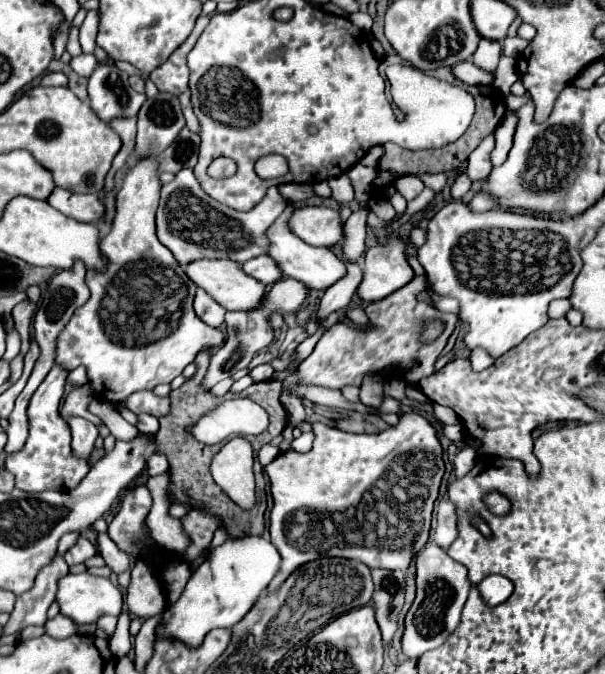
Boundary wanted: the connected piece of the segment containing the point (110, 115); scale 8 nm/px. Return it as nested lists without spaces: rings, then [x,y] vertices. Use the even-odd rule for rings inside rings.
[[[99,64],[89,78],[91,110],[107,124],[115,118],[137,116],[145,98],[145,94],[139,94],[129,86],[127,74],[115,66]]]

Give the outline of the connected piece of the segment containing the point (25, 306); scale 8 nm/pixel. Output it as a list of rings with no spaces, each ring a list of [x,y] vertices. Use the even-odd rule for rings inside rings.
[[[25,300],[25,302],[19,302],[11,316],[15,320],[15,330],[19,332],[19,338],[21,338],[21,354],[25,354],[29,350],[29,340],[31,340],[31,318],[37,310],[37,304],[33,304],[31,300]]]

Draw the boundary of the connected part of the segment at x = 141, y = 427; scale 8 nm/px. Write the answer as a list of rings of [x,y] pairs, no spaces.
[[[139,414],[137,418],[139,418],[139,422],[137,422],[137,430],[139,432],[153,436],[159,430],[159,422],[157,422],[155,416],[151,416],[151,414]]]

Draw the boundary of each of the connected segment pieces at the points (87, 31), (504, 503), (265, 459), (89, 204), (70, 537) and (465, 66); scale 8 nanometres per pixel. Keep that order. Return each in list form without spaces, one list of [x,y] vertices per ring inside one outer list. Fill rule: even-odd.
[[[89,10],[85,22],[81,24],[81,46],[83,52],[93,52],[95,48],[95,38],[97,38],[97,26],[99,26],[99,10]]]
[[[489,492],[483,502],[487,504],[487,508],[491,510],[491,514],[495,516],[507,516],[507,510],[511,510],[511,502],[501,494],[501,492]]]
[[[271,444],[264,445],[258,452],[258,459],[263,469],[267,464],[272,462],[279,454],[280,454],[280,449],[278,446],[274,446]]]
[[[55,188],[51,192],[51,196],[47,198],[47,202],[55,210],[63,212],[69,218],[75,218],[77,222],[93,222],[95,224],[105,212],[105,206],[97,198],[97,194],[73,194],[63,188]]]
[[[77,532],[64,535],[59,541],[57,554],[59,554],[59,556],[63,556],[67,550],[69,550],[75,544],[79,536],[80,534]]]
[[[471,60],[457,64],[457,66],[453,68],[453,74],[455,74],[459,80],[463,80],[463,82],[467,82],[467,84],[475,84],[475,86],[479,86],[479,84],[487,86],[487,84],[493,82],[493,74],[487,72],[487,70],[483,70],[483,68],[479,68],[479,66],[475,66]]]

